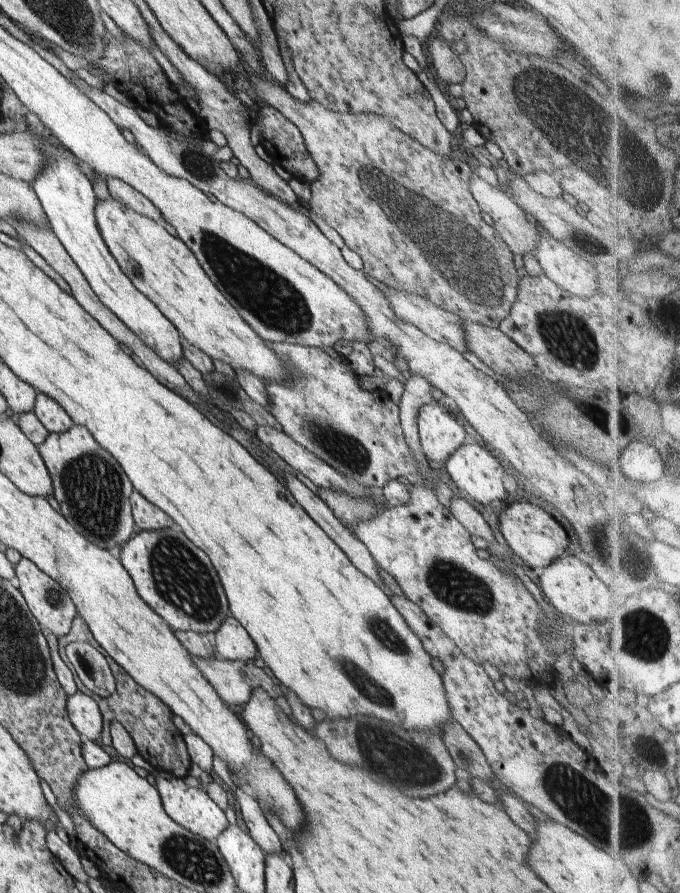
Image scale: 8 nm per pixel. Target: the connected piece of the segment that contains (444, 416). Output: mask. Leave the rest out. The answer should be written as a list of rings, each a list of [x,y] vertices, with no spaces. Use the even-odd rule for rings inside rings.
[[[434,400],[420,408],[417,427],[422,450],[432,462],[446,462],[466,441],[466,430],[448,409]]]

